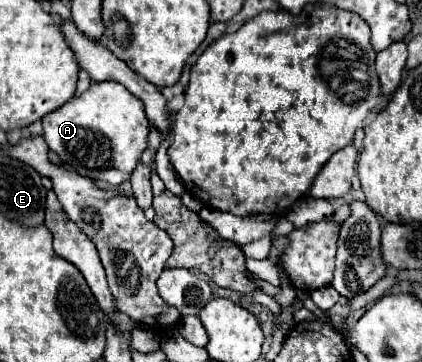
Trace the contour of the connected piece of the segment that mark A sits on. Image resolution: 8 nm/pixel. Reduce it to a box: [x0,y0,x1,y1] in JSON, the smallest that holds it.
[43,81,149,185]

